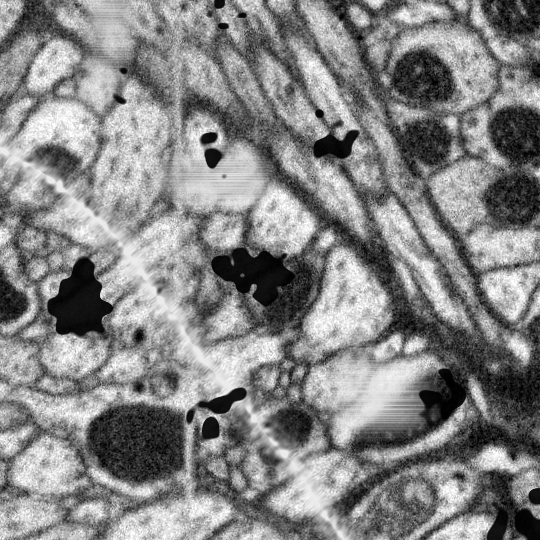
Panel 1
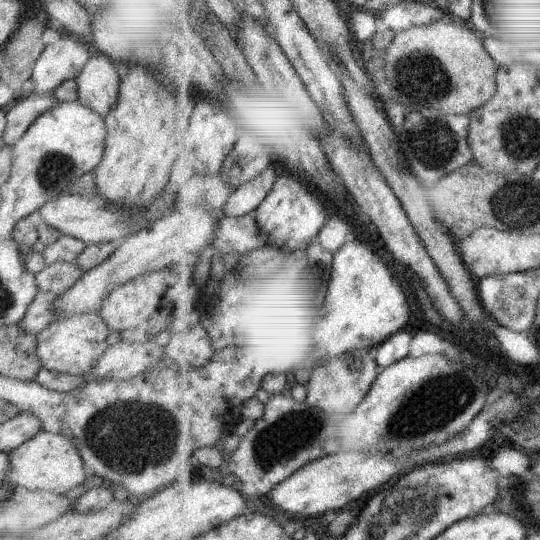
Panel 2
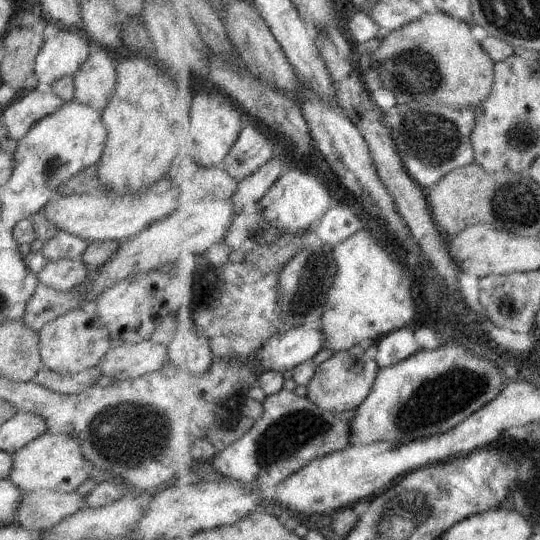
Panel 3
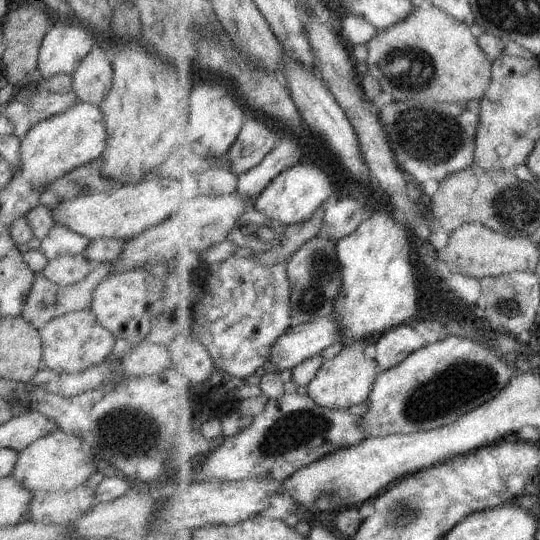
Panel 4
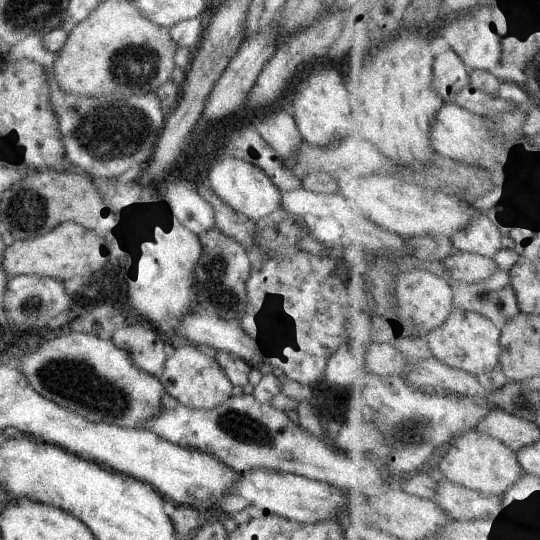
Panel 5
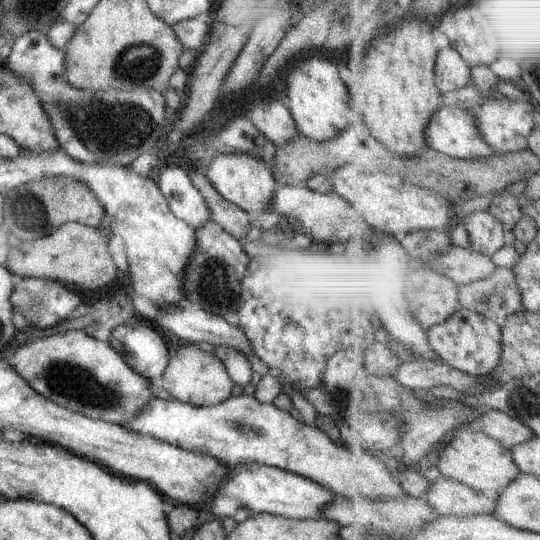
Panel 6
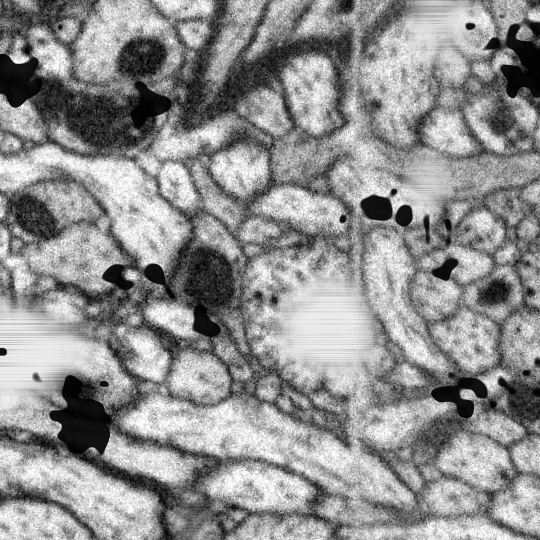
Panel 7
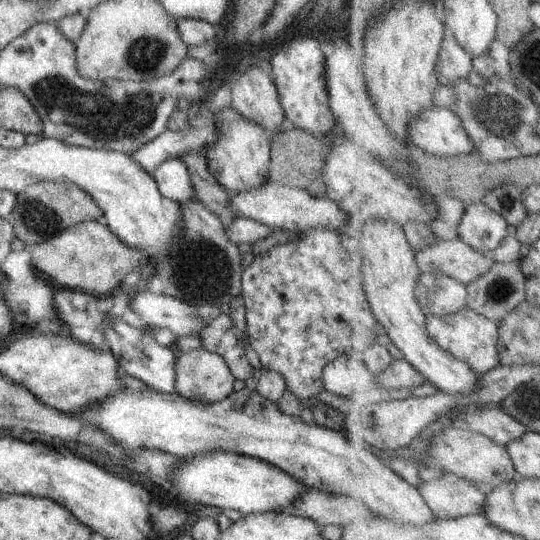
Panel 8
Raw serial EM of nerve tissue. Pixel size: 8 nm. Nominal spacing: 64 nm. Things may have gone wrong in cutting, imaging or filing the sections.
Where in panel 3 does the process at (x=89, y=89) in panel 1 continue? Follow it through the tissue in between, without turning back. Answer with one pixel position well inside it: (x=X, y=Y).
(x=94, y=83)

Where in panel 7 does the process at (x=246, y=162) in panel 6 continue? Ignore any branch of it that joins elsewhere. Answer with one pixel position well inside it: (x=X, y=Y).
(x=242, y=170)

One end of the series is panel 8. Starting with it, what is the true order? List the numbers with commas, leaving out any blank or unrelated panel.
8, 7, 6, 5, 4, 3, 2, 1

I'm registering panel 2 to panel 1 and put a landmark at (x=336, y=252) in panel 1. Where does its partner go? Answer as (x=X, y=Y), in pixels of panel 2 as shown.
(x=341, y=257)

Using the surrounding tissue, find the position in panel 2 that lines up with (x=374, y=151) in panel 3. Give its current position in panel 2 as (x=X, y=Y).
(x=374, y=151)

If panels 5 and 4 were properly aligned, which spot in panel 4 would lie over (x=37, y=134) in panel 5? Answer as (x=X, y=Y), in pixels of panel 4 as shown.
(x=502, y=134)

